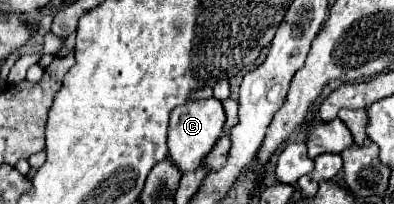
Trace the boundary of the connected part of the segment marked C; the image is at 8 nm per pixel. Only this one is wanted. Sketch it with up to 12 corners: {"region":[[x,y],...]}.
{"region":[[218,99],[184,103],[170,113],[168,155],[196,171],[222,135]]}

